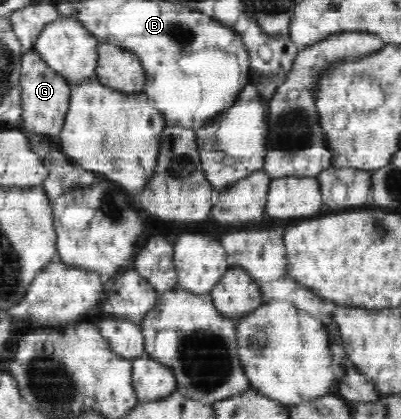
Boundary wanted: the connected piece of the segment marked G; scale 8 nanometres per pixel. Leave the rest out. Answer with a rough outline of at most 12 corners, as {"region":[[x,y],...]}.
{"region":[[33,49],[22,56],[18,125],[63,128],[73,86]]}

